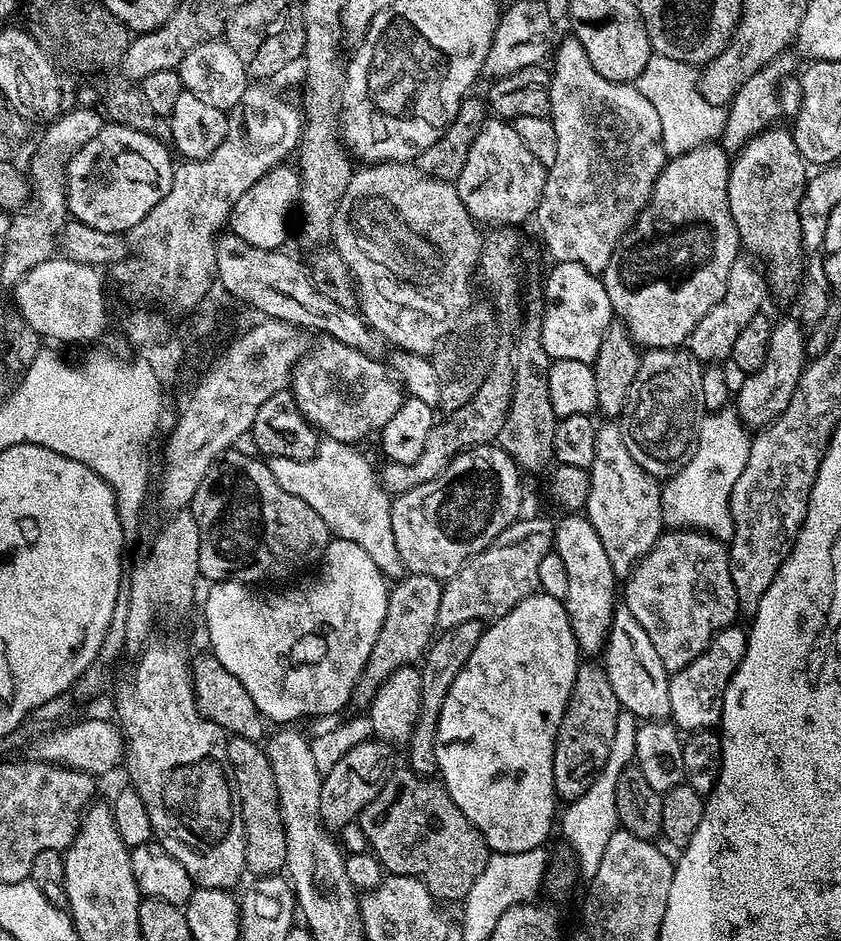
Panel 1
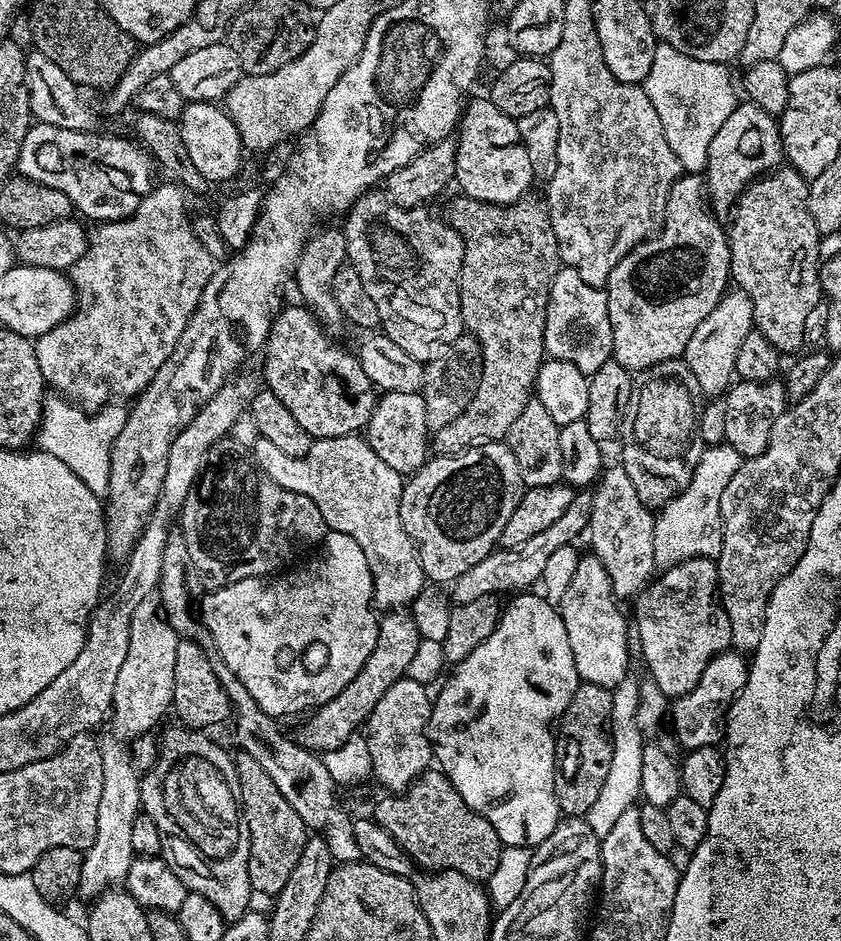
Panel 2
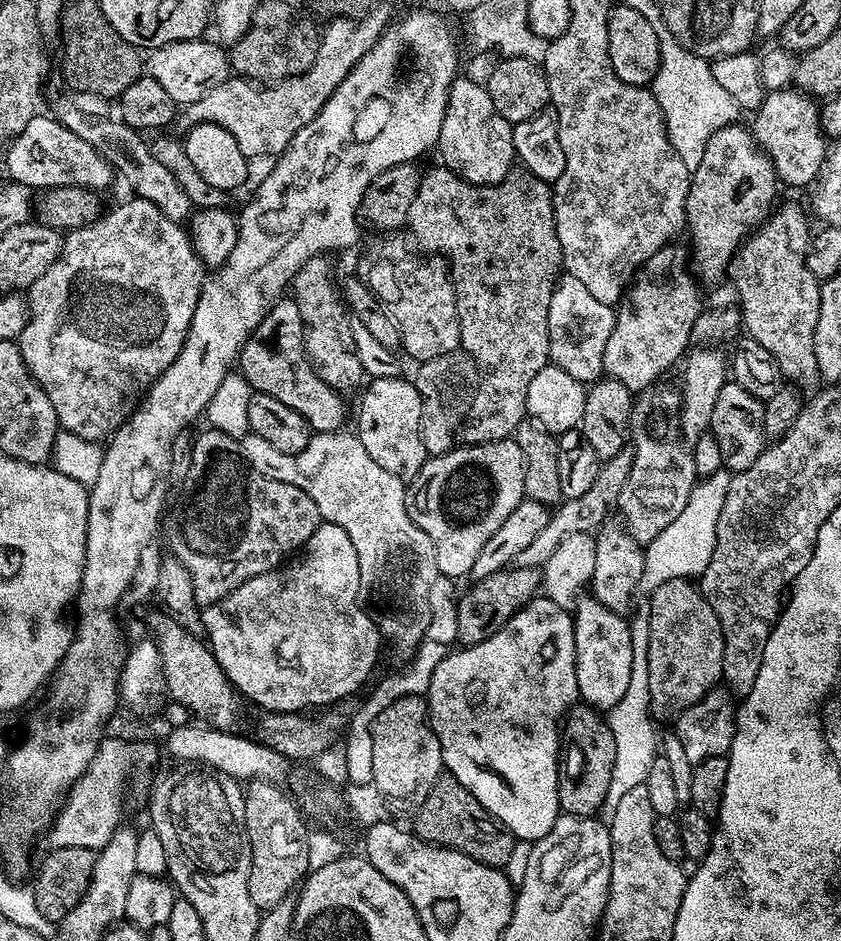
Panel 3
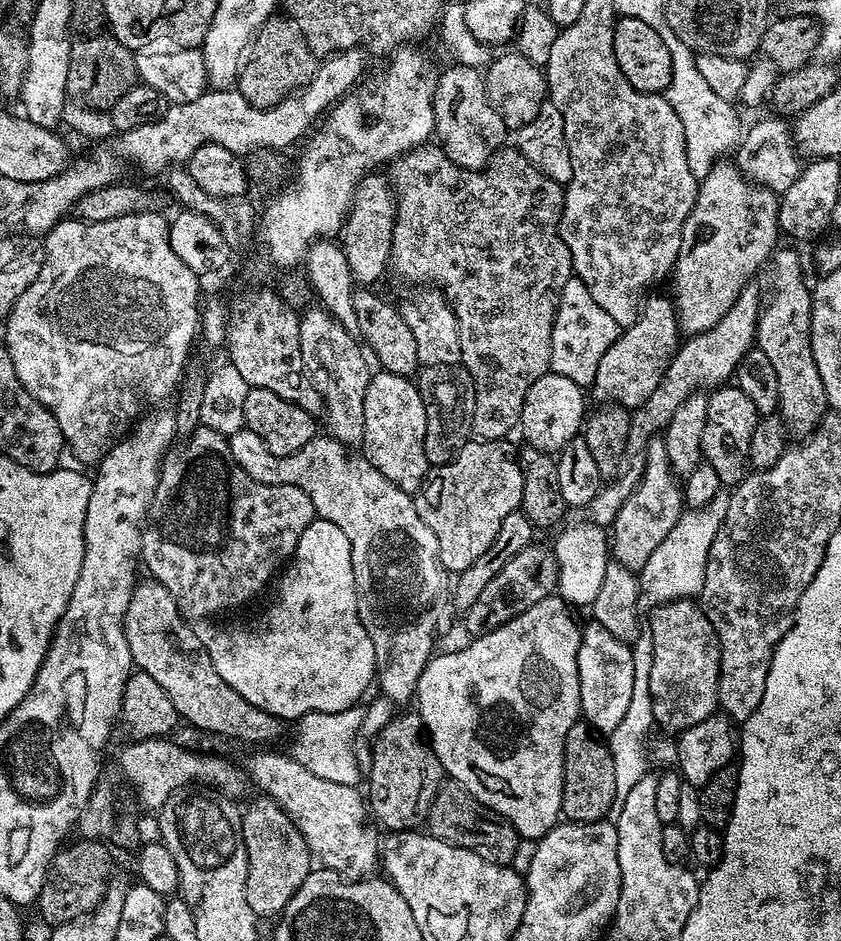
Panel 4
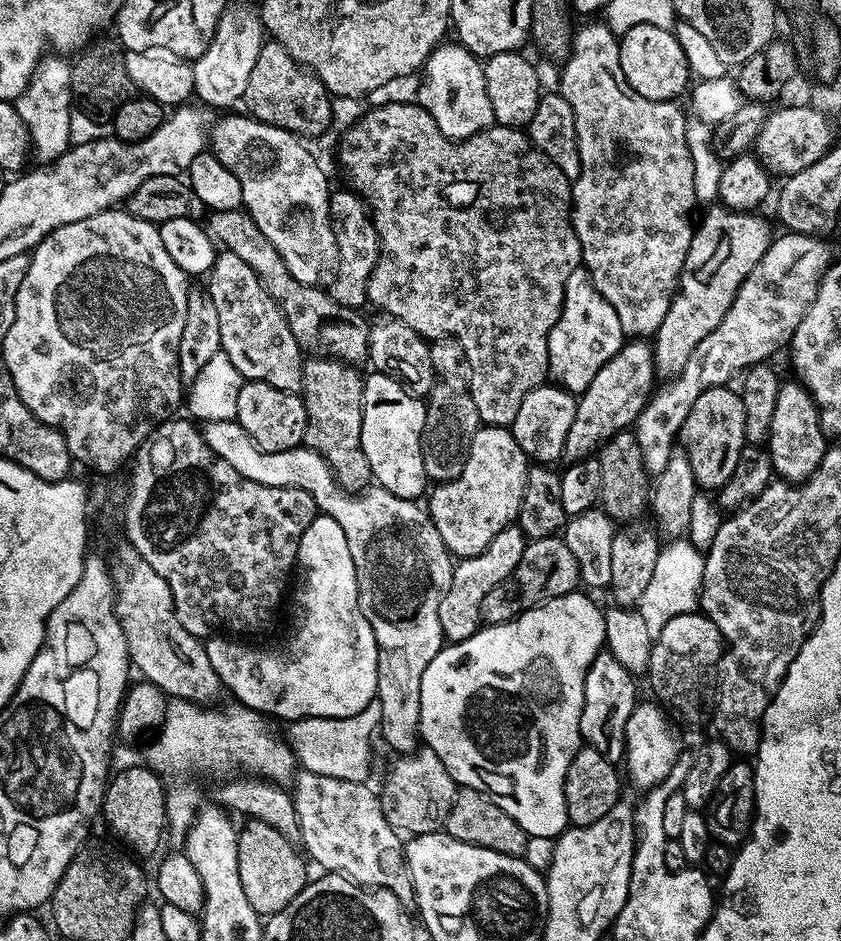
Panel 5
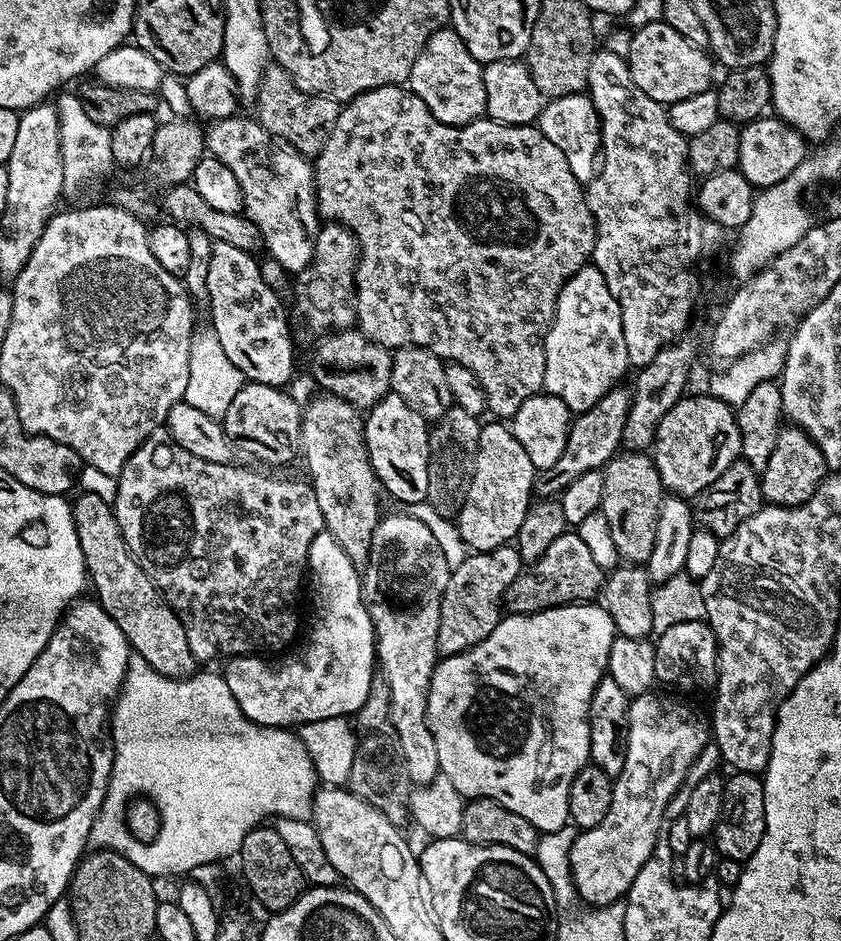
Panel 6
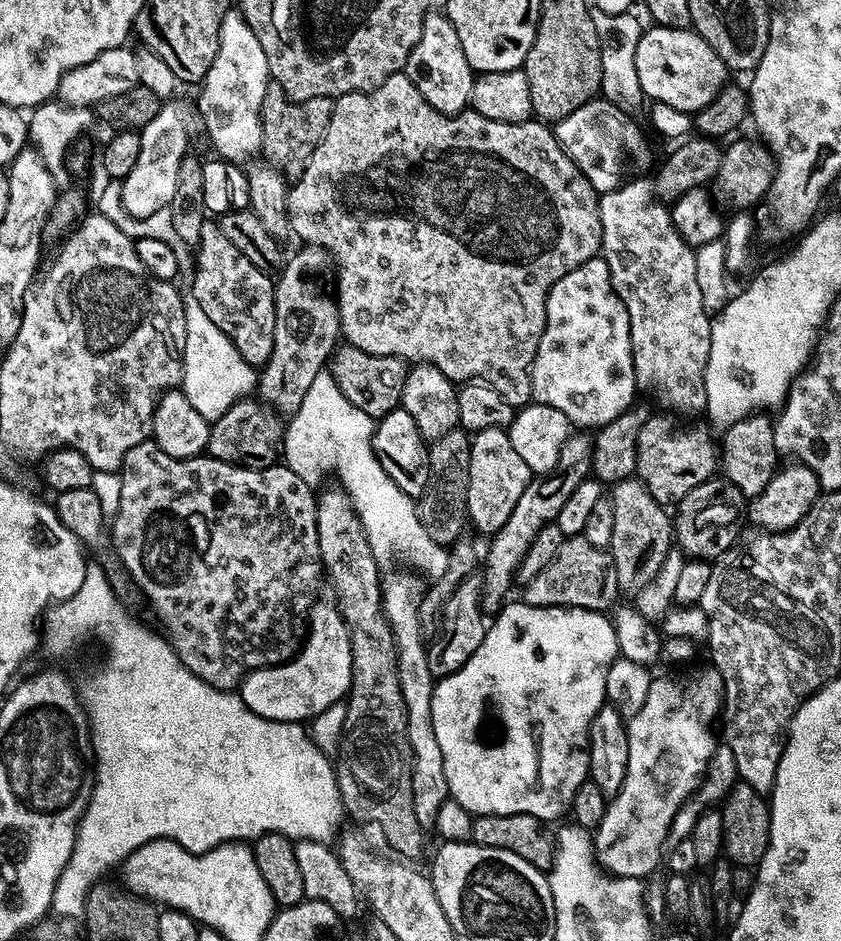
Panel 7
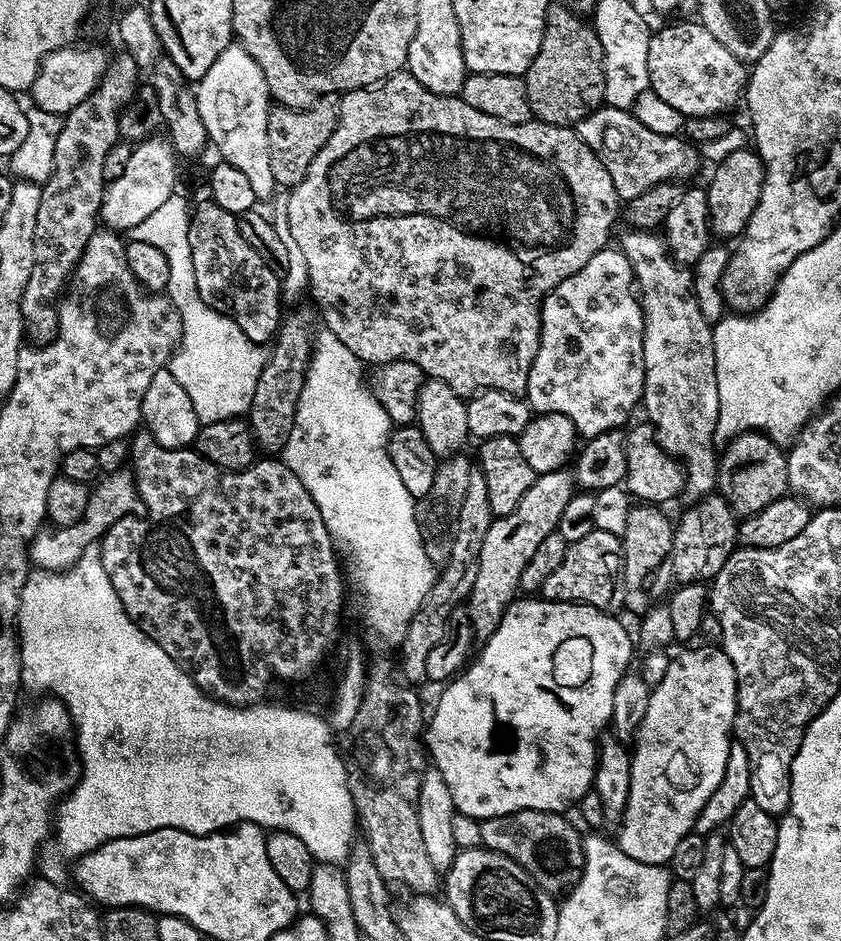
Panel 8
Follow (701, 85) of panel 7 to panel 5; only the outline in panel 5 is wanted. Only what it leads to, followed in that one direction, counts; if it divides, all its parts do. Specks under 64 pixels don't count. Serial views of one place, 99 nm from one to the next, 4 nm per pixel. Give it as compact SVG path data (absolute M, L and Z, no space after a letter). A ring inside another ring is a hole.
M636 24L632 30L628 30L624 35L621 35L619 41L622 74L626 74L626 82L635 92L642 94L642 98L675 101L680 98L676 96L682 95L684 91L685 95L689 91L690 73L686 62L686 54L682 54L682 46L678 42L675 31L662 30L659 26L648 24Z

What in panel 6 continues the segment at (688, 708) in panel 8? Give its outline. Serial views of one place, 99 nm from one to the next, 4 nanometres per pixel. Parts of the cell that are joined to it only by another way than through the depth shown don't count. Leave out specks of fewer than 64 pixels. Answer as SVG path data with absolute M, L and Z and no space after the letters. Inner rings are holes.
M649 690L637 696L628 706L628 745L626 746L626 766L620 776L615 777L612 786L610 810L602 822L593 828L585 828L577 835L572 849L568 852L568 869L572 871L572 882L576 885L577 897L585 905L603 906L615 904L627 897L628 887L634 882L638 870L651 856L659 838L659 830L666 824L667 804L682 786L687 771L700 752L710 742L710 728L696 712L691 712L676 700L655 696Z

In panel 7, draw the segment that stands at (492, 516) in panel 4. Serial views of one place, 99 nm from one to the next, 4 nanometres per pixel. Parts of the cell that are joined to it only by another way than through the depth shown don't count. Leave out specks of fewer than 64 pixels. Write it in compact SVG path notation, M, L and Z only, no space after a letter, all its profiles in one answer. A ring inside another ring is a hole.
M487 428L471 437L470 478L468 479L468 520L480 534L495 534L506 526L510 514L514 514L514 506L518 506L518 498L522 498L522 490L534 479L534 474L522 462L522 458L514 451L507 431L502 428Z

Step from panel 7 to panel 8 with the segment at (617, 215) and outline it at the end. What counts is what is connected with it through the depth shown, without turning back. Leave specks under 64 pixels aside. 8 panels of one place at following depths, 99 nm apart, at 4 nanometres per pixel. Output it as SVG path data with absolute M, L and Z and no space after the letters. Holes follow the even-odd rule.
M628 230L628 233L618 241L618 247L632 267L632 279L644 315L642 412L644 408L645 414L648 415L645 416L647 423L655 428L656 440L662 446L662 450L666 450L675 460L679 460L681 468L684 469L683 491L689 492L692 498L705 497L716 488L718 463L716 439L718 378L712 350L712 324L699 309L696 301L693 273L669 256L663 235L652 230Z

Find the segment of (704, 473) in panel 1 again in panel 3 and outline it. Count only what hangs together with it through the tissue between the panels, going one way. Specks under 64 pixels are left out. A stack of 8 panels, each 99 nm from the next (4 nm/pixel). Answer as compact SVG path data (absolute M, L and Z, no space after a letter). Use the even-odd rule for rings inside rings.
M721 470L709 476L697 479L692 488L690 498L682 514L654 538L644 548L644 566L640 588L650 594L662 582L671 580L692 580L698 578L710 566L710 558L714 558L716 539L718 538L718 518L722 514L722 506L726 506L726 494L730 490L733 473Z

